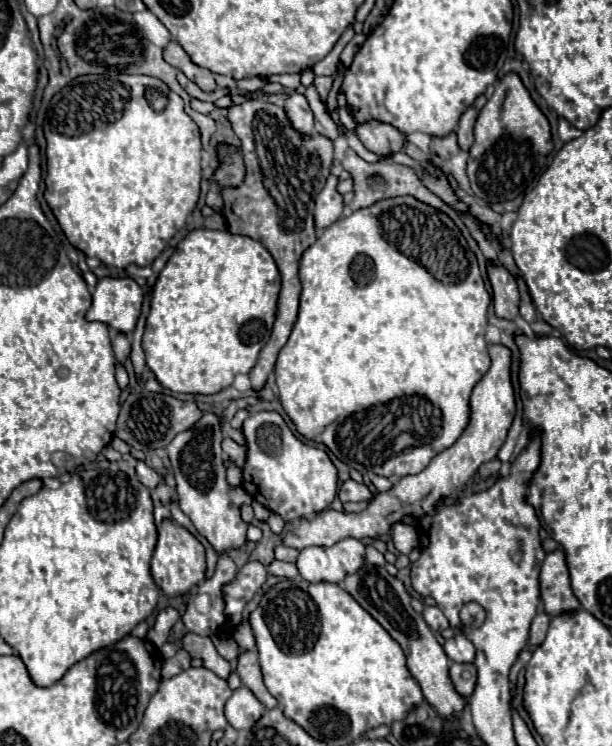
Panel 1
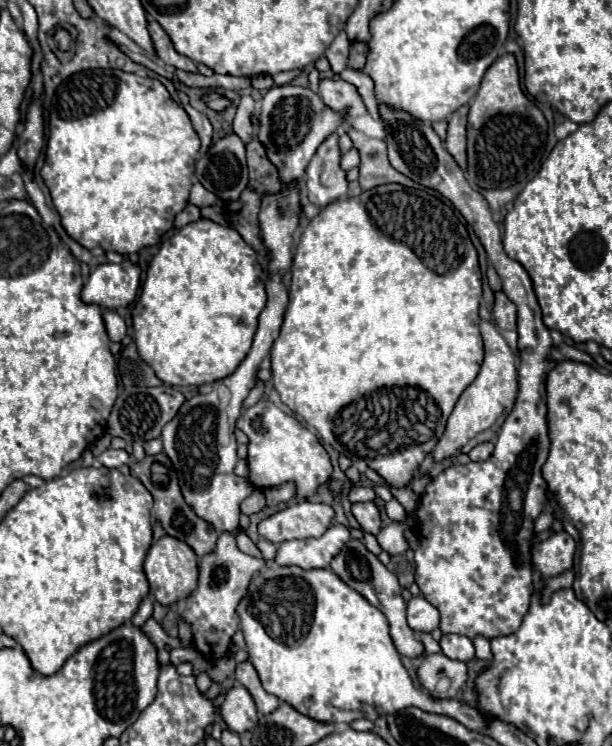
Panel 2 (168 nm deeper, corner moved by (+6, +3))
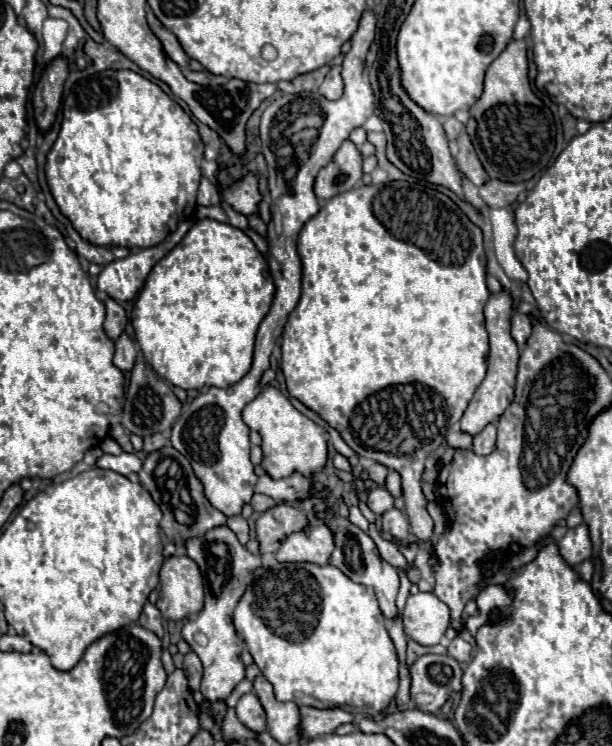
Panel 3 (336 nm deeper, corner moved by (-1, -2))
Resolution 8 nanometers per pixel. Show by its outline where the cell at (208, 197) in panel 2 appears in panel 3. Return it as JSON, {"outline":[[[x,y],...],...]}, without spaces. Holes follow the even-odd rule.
{"outline":[[[204,176],[202,182],[200,182],[200,190],[198,190],[198,204],[202,204],[202,206],[216,206],[220,202],[222,202],[222,198],[220,198],[218,188]]]}

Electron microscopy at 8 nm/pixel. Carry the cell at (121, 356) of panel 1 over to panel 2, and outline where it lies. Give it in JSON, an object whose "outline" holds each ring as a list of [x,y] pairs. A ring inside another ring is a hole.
{"outline":[[[103,311],[103,321],[105,321],[105,327],[107,327],[107,335],[113,343],[117,343],[125,337],[127,325],[115,311]]]}

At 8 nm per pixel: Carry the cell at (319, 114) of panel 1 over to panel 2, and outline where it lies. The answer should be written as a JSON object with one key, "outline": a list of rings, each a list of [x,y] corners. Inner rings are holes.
{"outline":[[[333,133],[321,147],[307,167],[307,197],[315,207],[325,207],[325,203],[333,203],[333,199],[341,199],[347,193],[345,171],[339,167],[339,135]]]}

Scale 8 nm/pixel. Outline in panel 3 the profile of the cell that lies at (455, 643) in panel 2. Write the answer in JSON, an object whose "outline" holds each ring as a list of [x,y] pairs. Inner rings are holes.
{"outline":[[[456,636],[448,646],[448,654],[452,658],[456,658],[458,662],[468,662],[470,660],[470,652],[472,652],[472,646],[466,640],[462,640],[460,636]]]}

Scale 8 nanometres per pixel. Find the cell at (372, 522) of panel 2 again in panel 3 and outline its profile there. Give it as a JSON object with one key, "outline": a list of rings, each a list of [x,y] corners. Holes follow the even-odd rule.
{"outline":[[[392,508],[392,510],[388,510],[388,512],[382,514],[382,530],[390,532],[392,538],[394,538],[394,542],[398,546],[408,546],[410,540],[412,540],[408,518],[398,508]]]}

